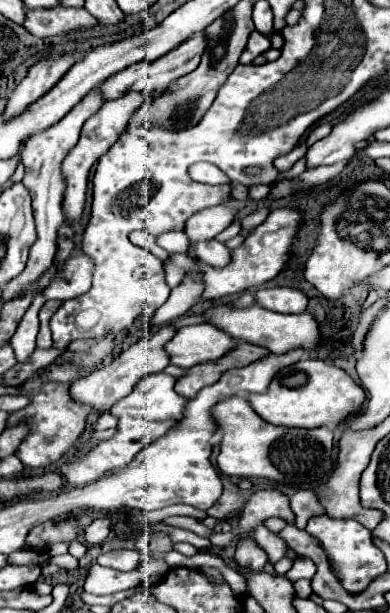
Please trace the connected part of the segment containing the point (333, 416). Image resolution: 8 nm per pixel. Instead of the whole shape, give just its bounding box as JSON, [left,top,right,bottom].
[247,359,365,429]

